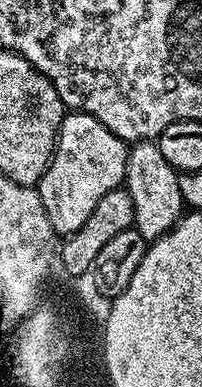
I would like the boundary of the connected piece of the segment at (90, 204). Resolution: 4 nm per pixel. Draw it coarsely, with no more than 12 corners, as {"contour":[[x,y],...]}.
{"contour":[[64,112],[37,186],[56,234],[124,184],[128,142]]}

